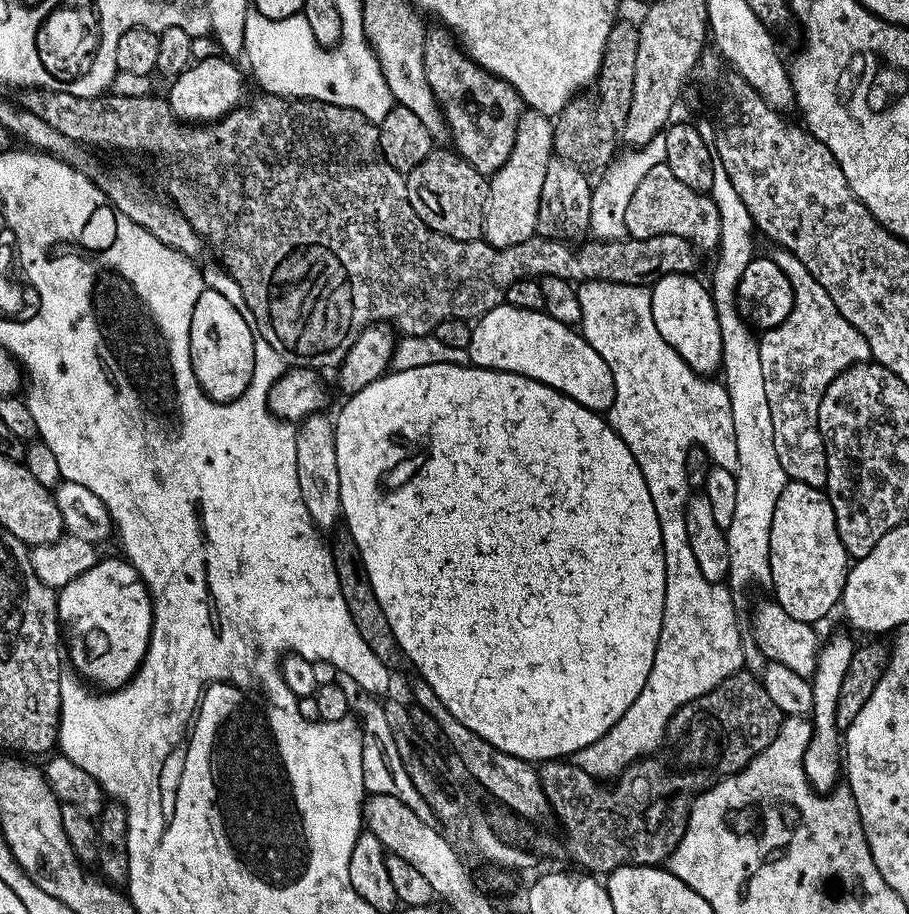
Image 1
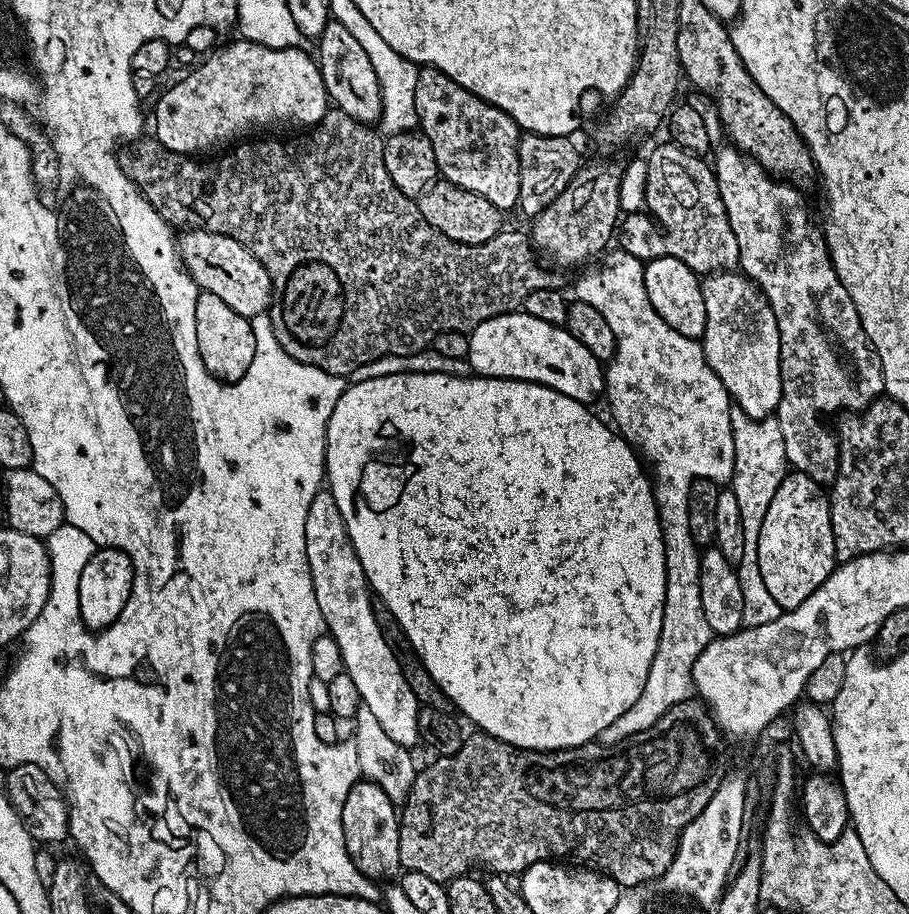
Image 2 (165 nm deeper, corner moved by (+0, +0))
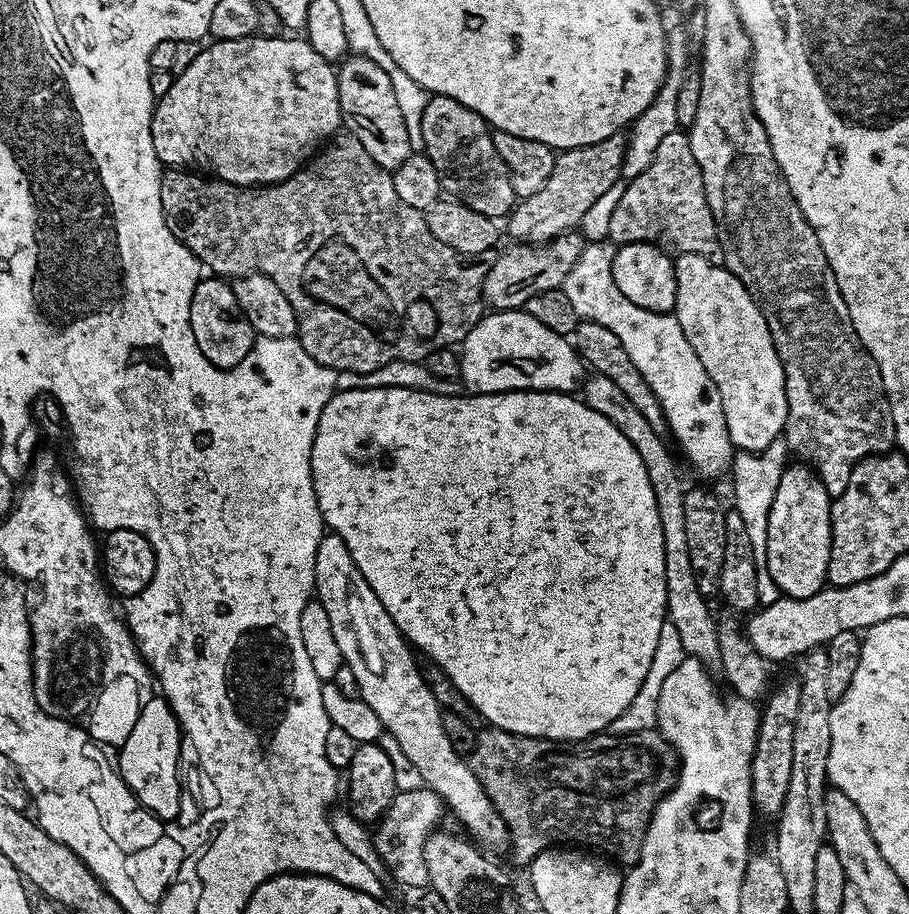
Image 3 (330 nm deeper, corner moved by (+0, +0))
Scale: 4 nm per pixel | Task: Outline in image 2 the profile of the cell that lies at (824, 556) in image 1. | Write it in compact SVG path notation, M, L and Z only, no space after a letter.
M789 471L778 490L774 490L774 498L770 498L770 507L766 509L766 518L762 518L762 530L758 534L758 570L762 570L762 582L766 582L766 590L770 590L770 595L781 610L797 608L806 602L806 598L810 598L810 594L814 594L814 590L818 590L818 586L822 586L822 582L826 582L837 564L832 506L825 489L806 474Z

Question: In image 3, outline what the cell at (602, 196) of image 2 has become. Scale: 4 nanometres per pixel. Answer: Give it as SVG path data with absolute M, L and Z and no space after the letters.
M565 234L547 244L516 242L511 246L493 262L492 268L490 264L484 278L484 303L492 310L520 310L534 294L563 288L584 254L586 240L580 234Z

